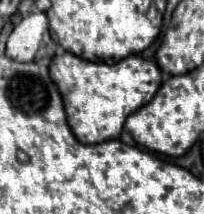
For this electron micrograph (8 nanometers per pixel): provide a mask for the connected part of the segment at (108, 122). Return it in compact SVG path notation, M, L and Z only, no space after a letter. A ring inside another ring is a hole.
M72 52L56 54L50 62L50 78L56 82L64 100L64 110L74 136L82 144L98 144L118 138L128 114L152 100L152 94L160 88L162 72L156 62L128 56L116 64L88 62Z

